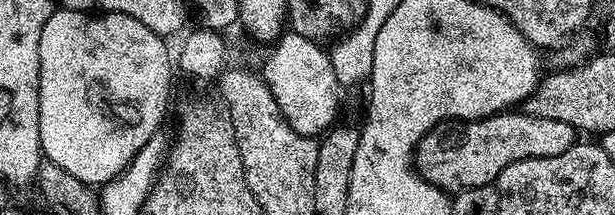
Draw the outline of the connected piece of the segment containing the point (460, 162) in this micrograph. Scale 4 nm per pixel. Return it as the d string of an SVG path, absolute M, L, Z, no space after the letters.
M504 112L491 118L481 118L466 127L459 142L439 142L438 133L426 134L415 148L415 168L429 184L448 192L458 192L465 188L490 186L498 179L509 164L517 164L517 160L544 158L545 156L561 156L568 148L575 145L577 131L569 124L561 124L561 120L541 120L522 112Z

